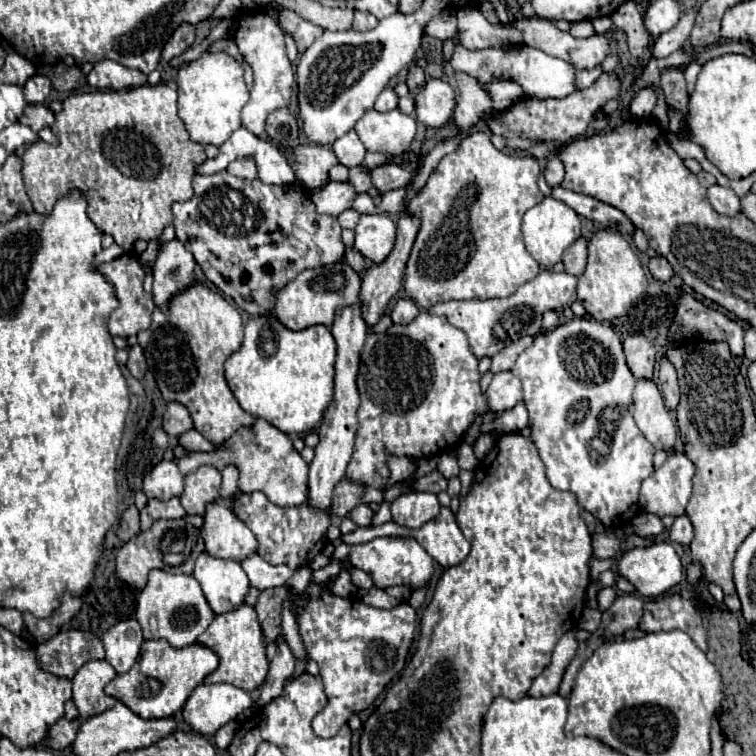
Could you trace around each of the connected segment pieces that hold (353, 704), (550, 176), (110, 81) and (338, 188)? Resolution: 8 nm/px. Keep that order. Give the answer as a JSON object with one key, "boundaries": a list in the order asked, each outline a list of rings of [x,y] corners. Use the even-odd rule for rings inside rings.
{"boundaries":[[[[310,584],[308,606],[296,616],[308,658],[320,664],[328,706],[314,716],[312,730],[320,738],[332,738],[348,722],[352,712],[366,710],[386,684],[406,666],[406,656],[416,630],[416,610],[406,602],[392,610],[380,610],[330,592],[330,584]]],[[[550,156],[544,166],[544,178],[548,186],[560,186],[564,180],[564,166],[556,156]]],[[[102,60],[94,64],[86,80],[92,88],[131,88],[144,86],[147,83],[147,76],[138,70],[120,66],[118,62]]],[[[330,182],[328,186],[310,192],[310,200],[314,202],[316,212],[330,216],[338,216],[340,212],[352,208],[354,198],[356,198],[354,188],[344,182]]]]}

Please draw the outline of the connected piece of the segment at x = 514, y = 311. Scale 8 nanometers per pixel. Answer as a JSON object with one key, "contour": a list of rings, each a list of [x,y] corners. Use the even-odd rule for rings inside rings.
{"contour":[[[542,270],[534,280],[520,286],[512,296],[508,298],[490,298],[490,300],[450,300],[442,302],[430,308],[430,314],[444,314],[452,322],[452,326],[466,332],[470,346],[476,354],[476,358],[492,356],[496,350],[502,350],[510,342],[516,342],[520,336],[534,336],[540,332],[542,326],[542,314],[546,310],[564,308],[576,290],[576,276],[568,272],[554,272],[554,270]]]}

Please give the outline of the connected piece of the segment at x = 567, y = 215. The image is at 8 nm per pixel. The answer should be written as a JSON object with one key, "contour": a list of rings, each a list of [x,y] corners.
{"contour":[[[546,196],[540,204],[532,206],[524,218],[522,218],[522,234],[524,234],[524,242],[526,242],[526,250],[534,256],[534,260],[538,264],[542,264],[544,268],[552,268],[556,262],[560,262],[562,252],[576,240],[580,238],[580,216],[566,206],[560,200],[554,200],[550,196]]]}

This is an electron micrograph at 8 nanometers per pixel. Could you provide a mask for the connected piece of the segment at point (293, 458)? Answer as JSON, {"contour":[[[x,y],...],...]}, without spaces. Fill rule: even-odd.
{"contour":[[[256,418],[254,424],[248,426],[248,428],[240,428],[234,436],[230,436],[226,442],[216,446],[212,452],[186,450],[186,454],[178,460],[178,468],[184,476],[198,470],[202,464],[214,466],[218,470],[234,464],[240,472],[238,490],[240,492],[260,490],[276,506],[298,506],[298,504],[306,502],[306,496],[308,496],[308,464],[302,460],[300,452],[294,448],[290,436],[280,432],[278,428],[274,428],[272,424],[268,424],[262,418]]]}

